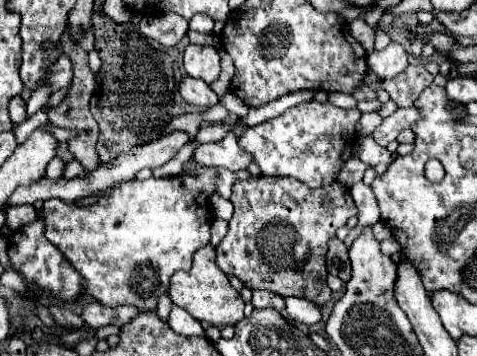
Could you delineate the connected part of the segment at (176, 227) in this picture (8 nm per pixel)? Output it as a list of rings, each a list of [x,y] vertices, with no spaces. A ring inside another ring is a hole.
[[[198,166],[192,170],[184,170],[178,178],[148,178],[134,180],[112,190],[108,198],[102,198],[98,204],[78,208],[76,204],[68,204],[62,200],[46,200],[42,206],[42,214],[46,218],[44,236],[60,248],[60,252],[72,262],[72,266],[86,278],[88,294],[106,306],[118,304],[134,304],[140,310],[154,310],[156,298],[168,292],[170,278],[178,270],[192,268],[192,256],[198,248],[210,242],[210,196],[216,194],[216,168]]]

